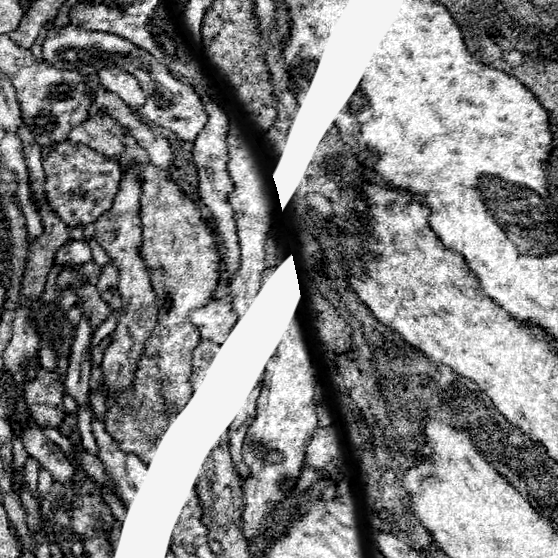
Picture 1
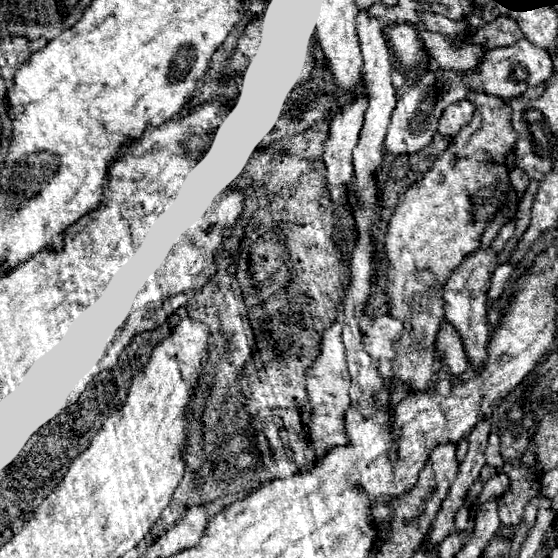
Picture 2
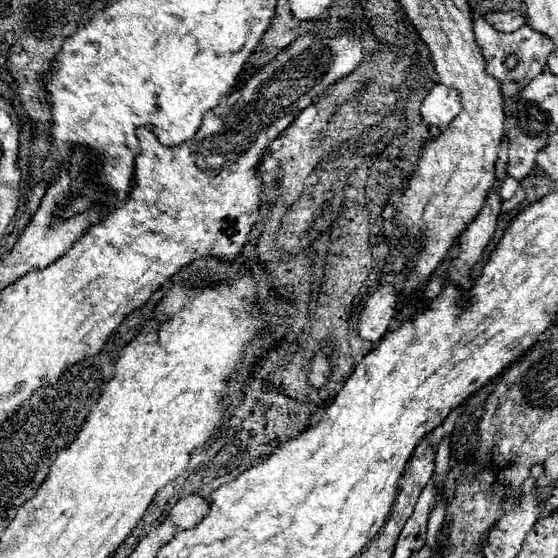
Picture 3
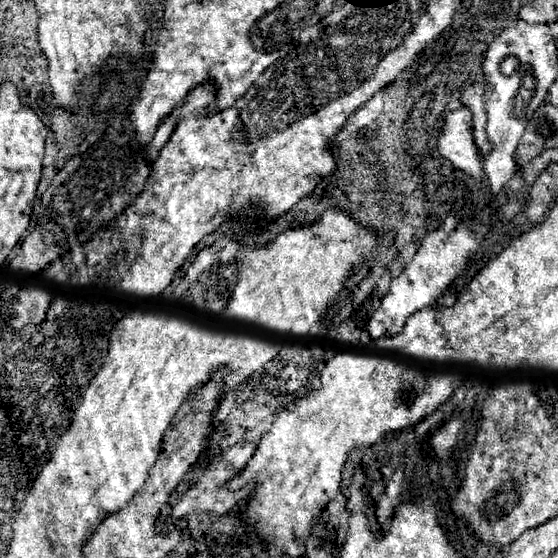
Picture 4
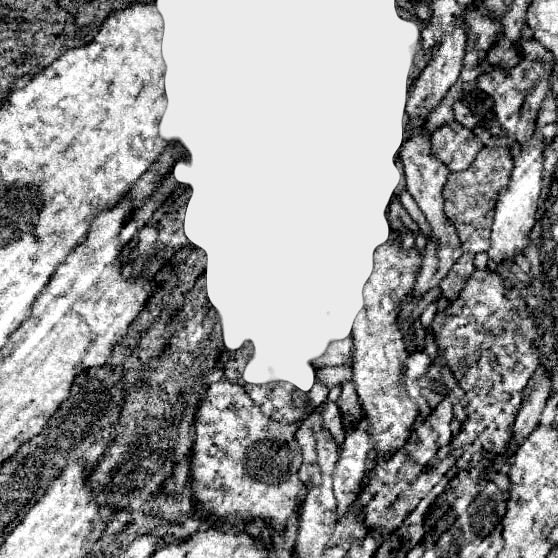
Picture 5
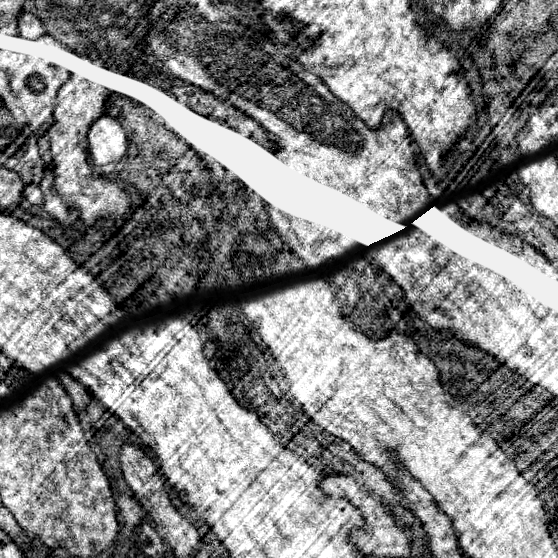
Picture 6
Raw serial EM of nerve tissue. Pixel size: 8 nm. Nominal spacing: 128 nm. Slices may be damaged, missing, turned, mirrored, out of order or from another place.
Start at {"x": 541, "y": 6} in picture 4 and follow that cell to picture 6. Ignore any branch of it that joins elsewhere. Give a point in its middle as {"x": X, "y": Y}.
{"x": 27, "y": 28}

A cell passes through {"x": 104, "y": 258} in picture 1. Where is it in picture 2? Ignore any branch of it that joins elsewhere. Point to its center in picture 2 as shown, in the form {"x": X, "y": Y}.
{"x": 523, "y": 213}

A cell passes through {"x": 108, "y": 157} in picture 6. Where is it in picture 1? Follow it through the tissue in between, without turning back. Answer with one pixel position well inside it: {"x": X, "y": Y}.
{"x": 117, "y": 82}

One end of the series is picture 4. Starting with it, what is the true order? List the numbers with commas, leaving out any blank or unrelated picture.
4, 6, 3, 2, 1, 5

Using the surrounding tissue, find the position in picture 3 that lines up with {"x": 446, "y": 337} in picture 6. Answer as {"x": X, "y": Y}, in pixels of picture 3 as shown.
{"x": 104, "y": 325}

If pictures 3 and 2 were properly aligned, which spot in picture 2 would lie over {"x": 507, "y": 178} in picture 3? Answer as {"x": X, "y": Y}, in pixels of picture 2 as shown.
{"x": 525, "y": 200}

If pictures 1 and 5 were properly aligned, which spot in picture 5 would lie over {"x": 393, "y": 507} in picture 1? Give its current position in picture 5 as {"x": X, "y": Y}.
{"x": 163, "y": 488}

